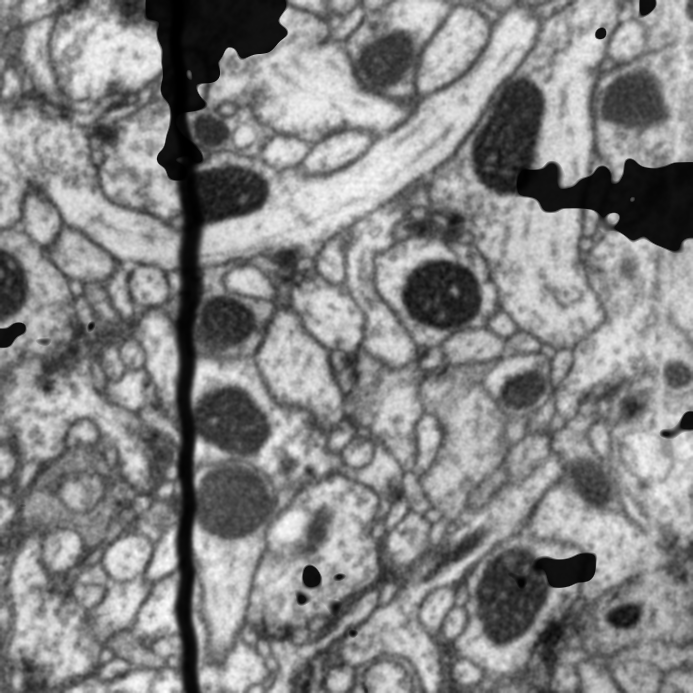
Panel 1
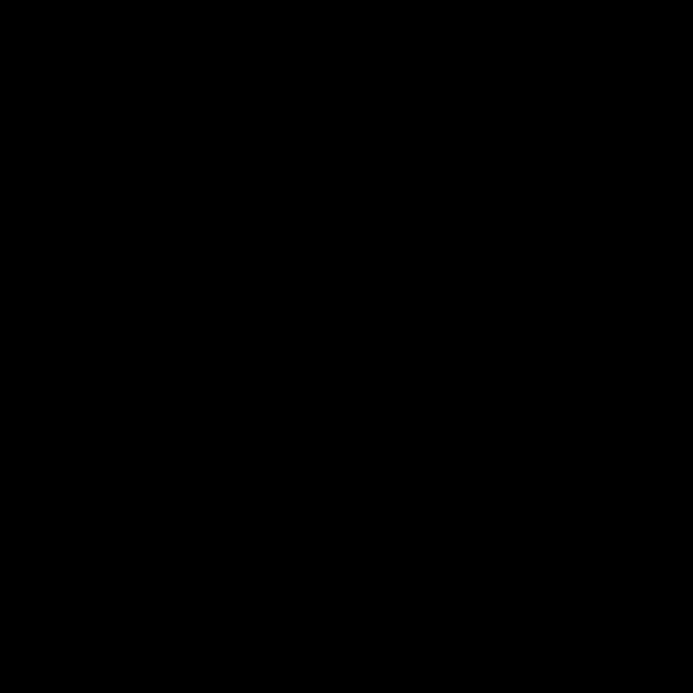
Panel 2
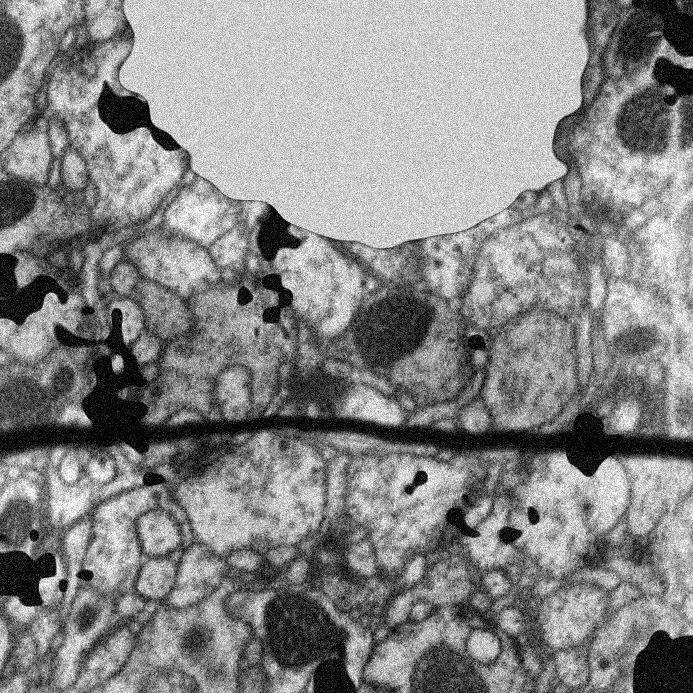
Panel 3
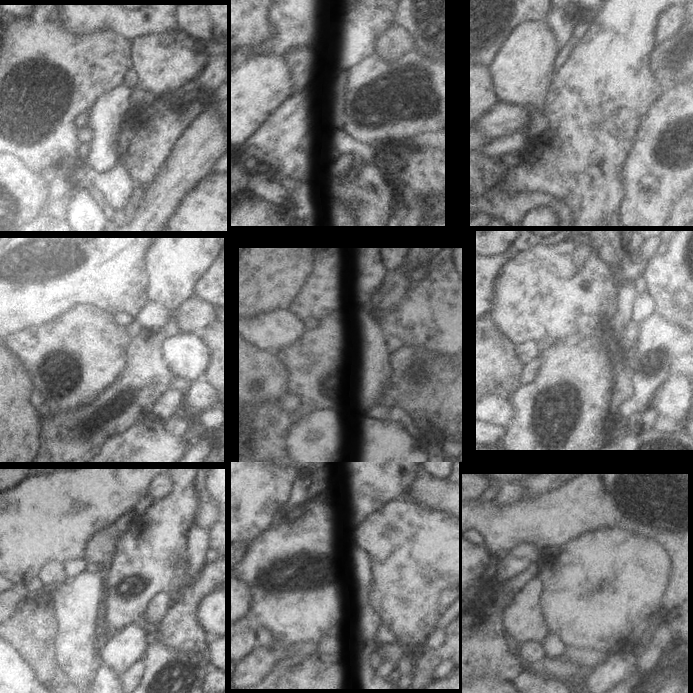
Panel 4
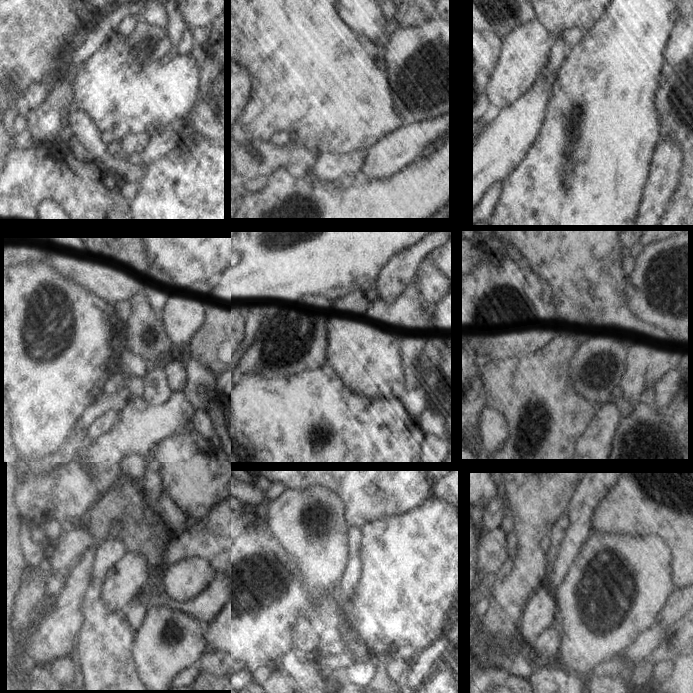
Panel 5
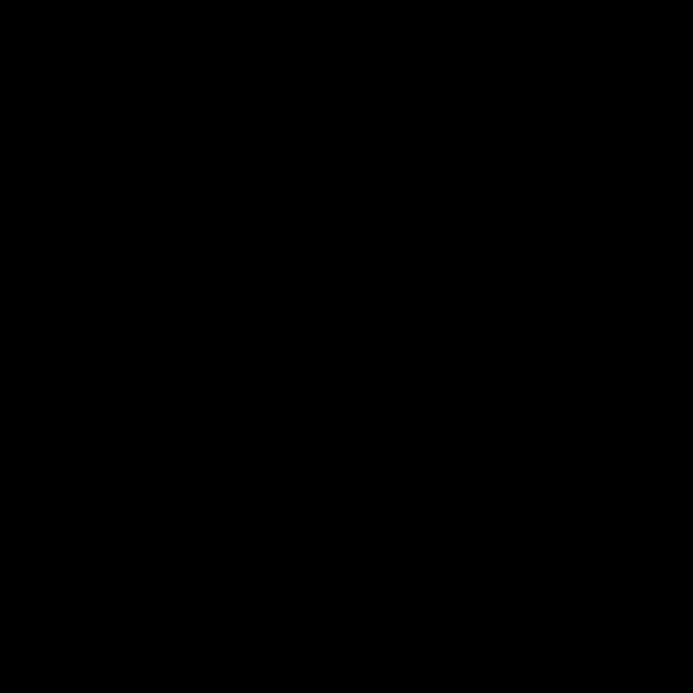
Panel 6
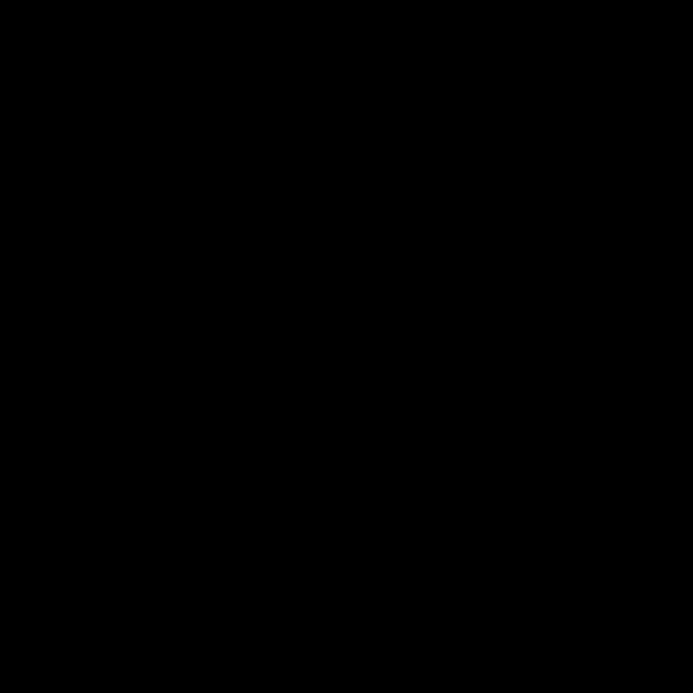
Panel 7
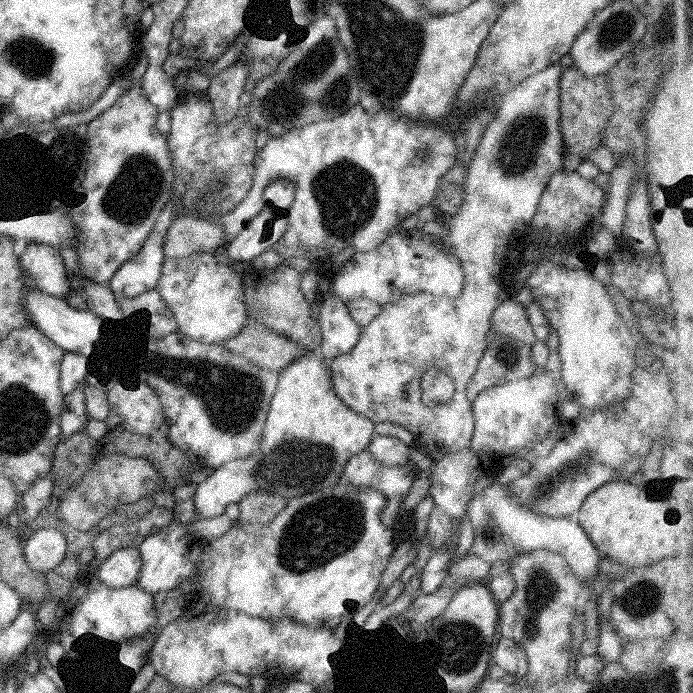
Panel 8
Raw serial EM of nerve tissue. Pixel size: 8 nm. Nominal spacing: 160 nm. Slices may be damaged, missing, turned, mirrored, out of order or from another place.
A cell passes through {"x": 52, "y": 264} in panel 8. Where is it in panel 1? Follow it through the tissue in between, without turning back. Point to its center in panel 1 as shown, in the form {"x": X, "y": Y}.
{"x": 41, "y": 220}

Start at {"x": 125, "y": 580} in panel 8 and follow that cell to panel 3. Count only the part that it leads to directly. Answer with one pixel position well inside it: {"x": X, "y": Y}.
{"x": 160, "y": 533}

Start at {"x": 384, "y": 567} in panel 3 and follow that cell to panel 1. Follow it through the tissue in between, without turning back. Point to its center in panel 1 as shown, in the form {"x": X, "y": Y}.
{"x": 320, "y": 552}

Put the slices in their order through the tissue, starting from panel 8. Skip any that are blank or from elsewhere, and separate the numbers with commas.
8, 1, 5, 4, 3

